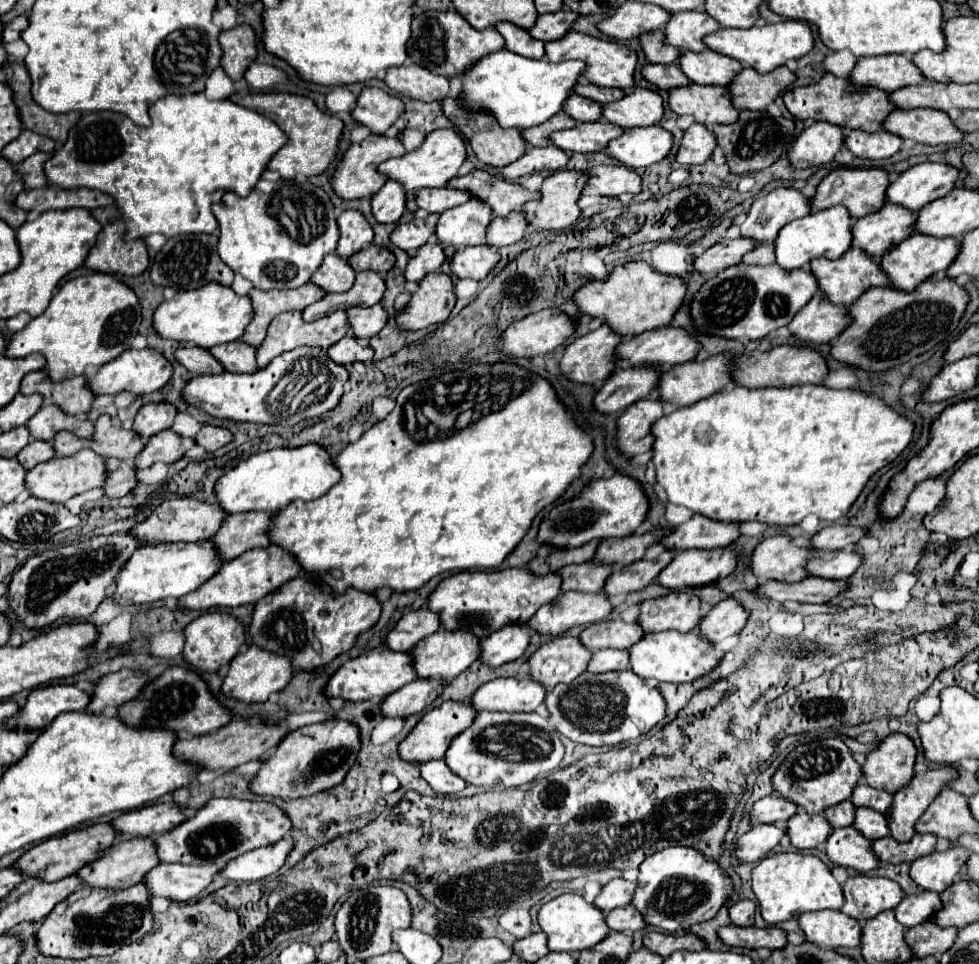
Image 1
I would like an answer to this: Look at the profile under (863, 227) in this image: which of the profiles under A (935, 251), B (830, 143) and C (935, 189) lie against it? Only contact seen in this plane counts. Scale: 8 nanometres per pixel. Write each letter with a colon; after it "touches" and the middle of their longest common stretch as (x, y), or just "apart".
A: touches (896, 245)
B: apart
C: touches (902, 206)

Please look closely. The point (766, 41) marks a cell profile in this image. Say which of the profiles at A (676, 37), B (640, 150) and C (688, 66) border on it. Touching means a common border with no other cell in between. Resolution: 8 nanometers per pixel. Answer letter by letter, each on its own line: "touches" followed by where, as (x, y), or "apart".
A: touches (708, 34)
B: apart
C: touches (726, 56)

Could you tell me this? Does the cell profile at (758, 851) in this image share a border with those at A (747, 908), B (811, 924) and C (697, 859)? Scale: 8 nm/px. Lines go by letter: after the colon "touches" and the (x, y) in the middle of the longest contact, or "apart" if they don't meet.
A: apart
B: apart
C: apart

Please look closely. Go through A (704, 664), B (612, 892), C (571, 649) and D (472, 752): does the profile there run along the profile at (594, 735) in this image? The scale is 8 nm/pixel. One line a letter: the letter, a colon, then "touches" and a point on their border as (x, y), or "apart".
A: touches (641, 677)
B: apart
C: touches (565, 682)
D: touches (554, 724)

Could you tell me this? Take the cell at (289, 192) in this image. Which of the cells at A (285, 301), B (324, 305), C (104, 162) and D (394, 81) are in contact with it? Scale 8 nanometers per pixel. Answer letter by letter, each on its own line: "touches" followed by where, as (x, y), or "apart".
A: touches (281, 288)
B: apart
C: touches (222, 199)
D: apart

